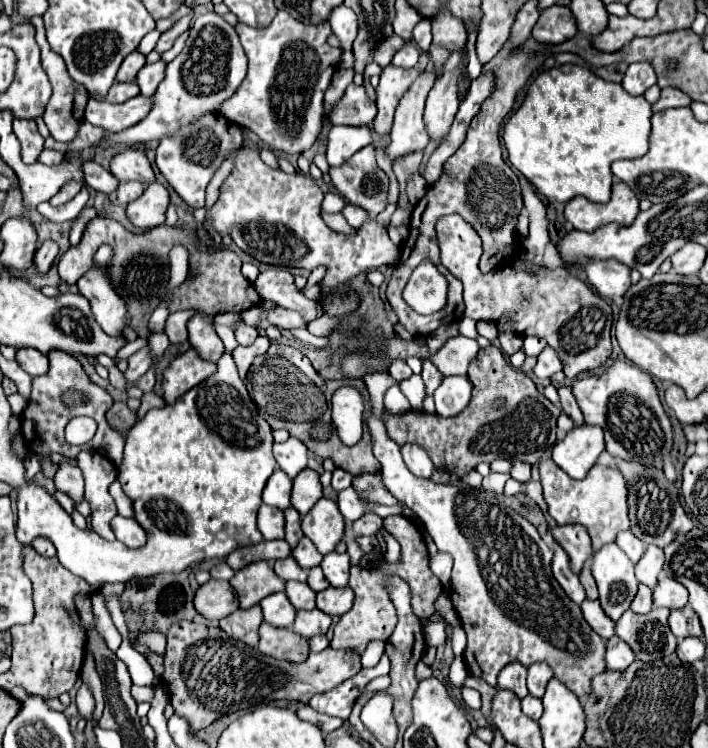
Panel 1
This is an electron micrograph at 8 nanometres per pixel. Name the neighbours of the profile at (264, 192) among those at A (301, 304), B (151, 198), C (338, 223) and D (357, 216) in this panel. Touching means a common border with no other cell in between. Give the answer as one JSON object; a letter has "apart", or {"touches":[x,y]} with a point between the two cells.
{"A":{"touches":[281,265]},"B":"apart","C":{"touches":[331,228]},"D":{"touches":[362,223]}}

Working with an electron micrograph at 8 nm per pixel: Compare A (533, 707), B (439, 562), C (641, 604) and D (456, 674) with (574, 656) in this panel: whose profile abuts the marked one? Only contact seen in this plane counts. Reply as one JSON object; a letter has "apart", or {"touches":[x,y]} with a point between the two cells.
{"A":"apart","B":{"touches":[451,568]},"C":"apart","D":{"touches":[465,665]}}

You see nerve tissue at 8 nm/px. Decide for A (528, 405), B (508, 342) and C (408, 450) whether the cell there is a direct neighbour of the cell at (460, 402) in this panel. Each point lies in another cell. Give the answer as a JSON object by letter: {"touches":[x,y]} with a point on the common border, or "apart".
{"A":{"touches":[465,406]},"B":"apart","C":"apart"}

